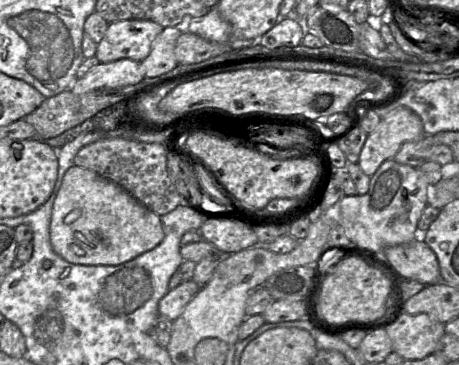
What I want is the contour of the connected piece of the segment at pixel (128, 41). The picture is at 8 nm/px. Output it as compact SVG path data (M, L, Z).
M124 20L109 23L103 39L97 44L99 63L120 59L142 62L164 27L148 20Z

